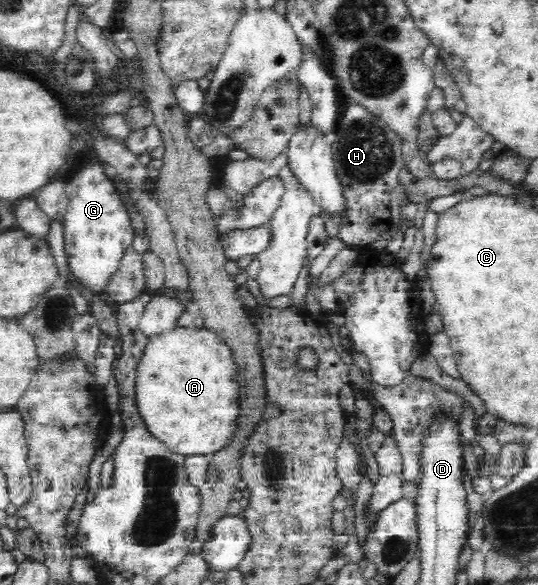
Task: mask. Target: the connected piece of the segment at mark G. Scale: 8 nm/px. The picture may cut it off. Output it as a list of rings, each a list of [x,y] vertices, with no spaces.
[[[87,163],[66,182],[69,196],[64,218],[65,255],[71,275],[93,293],[103,293],[106,279],[117,269],[119,260],[134,239],[133,214],[123,201],[121,190],[109,179],[99,163]]]

